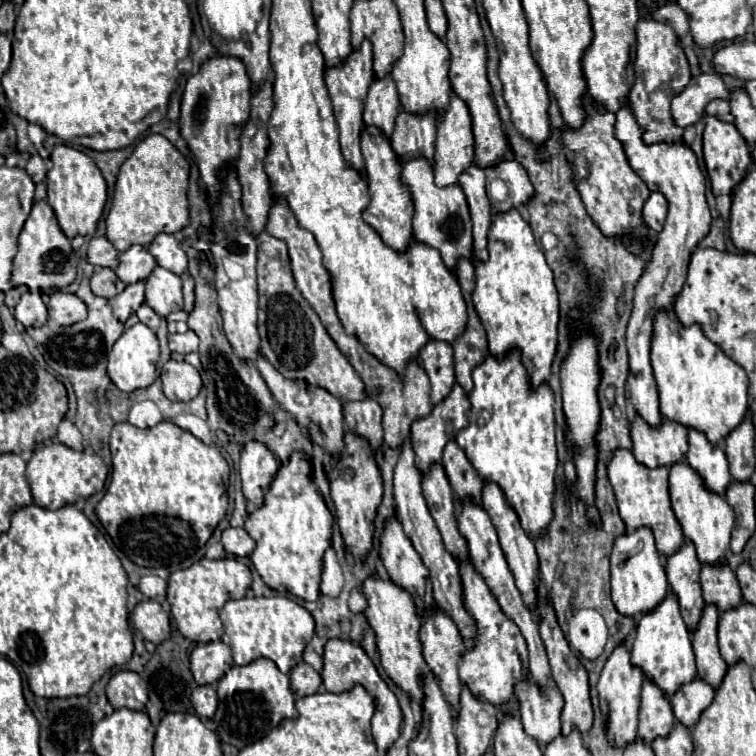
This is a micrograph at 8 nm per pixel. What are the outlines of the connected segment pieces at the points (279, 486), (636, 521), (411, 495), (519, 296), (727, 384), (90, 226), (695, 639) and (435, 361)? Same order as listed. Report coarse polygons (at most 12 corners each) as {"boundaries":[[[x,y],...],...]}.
{"boundaries":[[[292,452],[244,530],[264,584],[320,596],[332,514]],[[616,450],[608,478],[628,530],[650,528],[662,560],[684,544],[668,470]],[[410,438],[394,468],[396,516],[430,572],[434,602],[472,646],[476,628],[422,496]],[[494,212],[474,260],[492,356],[550,378],[558,292],[530,224]],[[662,310],[660,414],[720,444],[748,412],[748,376],[698,324]],[[50,154],[47,201],[62,232],[94,236],[106,200],[90,156]],[[706,606],[692,634],[698,678],[714,690],[728,664],[718,652],[718,610]],[[430,338],[418,354],[432,402],[452,390],[452,346]]]}

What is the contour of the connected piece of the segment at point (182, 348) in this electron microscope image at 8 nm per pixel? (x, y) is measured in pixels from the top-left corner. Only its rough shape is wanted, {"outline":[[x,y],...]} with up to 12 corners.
{"outline":[[192,330],[170,334],[170,350],[198,352],[198,336]]}

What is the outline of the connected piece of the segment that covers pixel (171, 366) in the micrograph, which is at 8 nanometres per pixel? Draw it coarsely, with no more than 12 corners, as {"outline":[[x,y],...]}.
{"outline":[[168,360],[160,378],[168,400],[192,400],[200,372],[184,360]]}

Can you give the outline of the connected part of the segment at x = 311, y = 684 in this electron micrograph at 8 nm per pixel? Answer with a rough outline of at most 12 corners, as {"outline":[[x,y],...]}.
{"outline":[[306,662],[290,670],[298,698],[316,694],[320,674]]}

